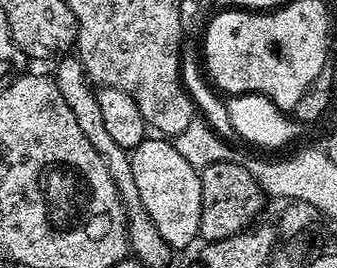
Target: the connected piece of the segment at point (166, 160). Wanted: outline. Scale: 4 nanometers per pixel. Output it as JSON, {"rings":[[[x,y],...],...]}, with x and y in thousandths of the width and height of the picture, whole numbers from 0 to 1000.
{"rings":[[[430,515],[409,549],[389,556],[398,683],[409,694],[409,739],[433,769],[433,799],[469,843],[469,873],[516,933],[558,925],[593,881],[599,828],[599,679],[593,642],[540,590],[499,515]]]}

